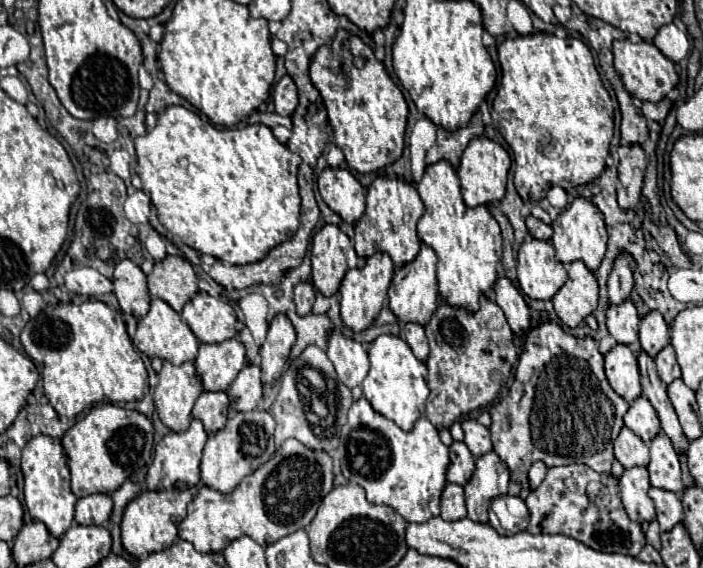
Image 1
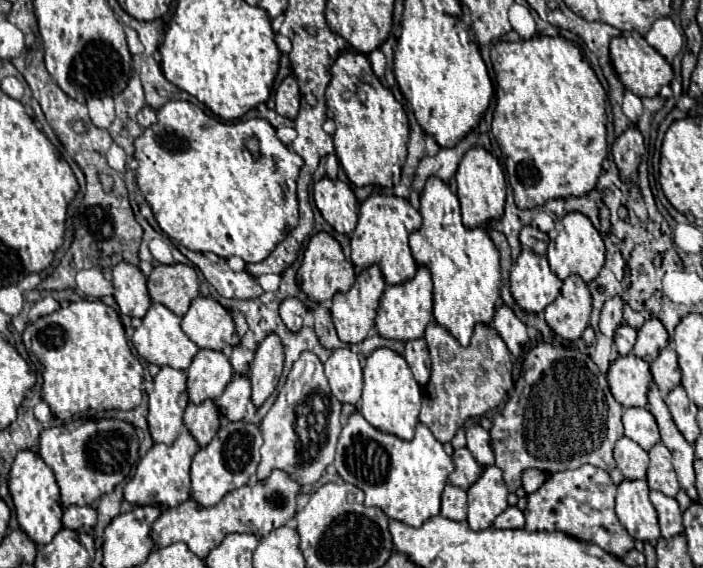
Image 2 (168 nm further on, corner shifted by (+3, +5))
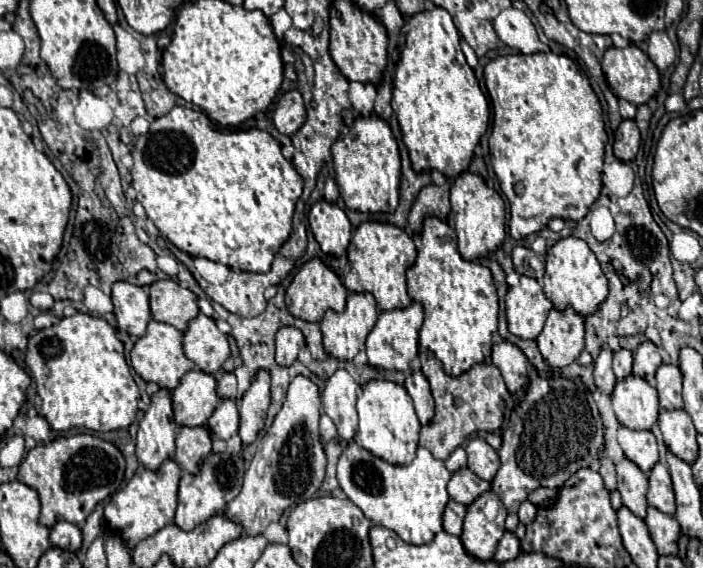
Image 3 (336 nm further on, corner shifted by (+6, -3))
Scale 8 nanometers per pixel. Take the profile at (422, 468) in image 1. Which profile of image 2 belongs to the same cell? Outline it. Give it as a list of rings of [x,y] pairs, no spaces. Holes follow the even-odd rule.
[[[354,412],[342,428],[334,466],[338,470],[338,476],[344,482],[354,484],[364,492],[364,504],[366,506],[376,506],[388,518],[402,520],[404,524],[408,524],[412,528],[420,528],[424,524],[424,520],[440,514],[440,496],[442,496],[444,486],[448,484],[448,474],[454,470],[452,458],[444,452],[444,446],[432,436],[432,432],[424,424],[418,424],[414,440],[406,442],[406,440],[396,438],[394,434],[390,436],[386,432],[376,430],[374,426],[370,426],[364,420],[364,416],[360,412]]]

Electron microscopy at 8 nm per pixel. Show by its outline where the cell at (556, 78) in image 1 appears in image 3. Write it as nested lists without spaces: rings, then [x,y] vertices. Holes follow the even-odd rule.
[[[535,52],[509,54],[491,60],[485,66],[485,86],[493,104],[489,152],[501,190],[511,206],[509,234],[515,240],[521,240],[541,230],[555,216],[565,220],[585,218],[589,206],[601,194],[601,170],[607,144],[603,110],[589,78],[583,76],[579,66],[563,54]]]

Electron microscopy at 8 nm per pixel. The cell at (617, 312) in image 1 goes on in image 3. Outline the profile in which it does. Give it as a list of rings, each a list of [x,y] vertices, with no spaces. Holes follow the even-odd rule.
[[[619,348],[615,350],[613,356],[613,372],[617,376],[617,380],[621,380],[623,376],[631,374],[631,362],[633,362],[633,352],[627,348]]]

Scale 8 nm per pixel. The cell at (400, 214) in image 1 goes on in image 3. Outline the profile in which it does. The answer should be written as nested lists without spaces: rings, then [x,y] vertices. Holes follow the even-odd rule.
[[[379,220],[363,222],[353,232],[353,240],[347,248],[347,256],[349,262],[343,274],[343,284],[351,292],[371,292],[377,300],[379,310],[405,308],[411,304],[411,298],[407,294],[405,270],[415,262],[417,248],[413,244],[413,238],[403,228]]]

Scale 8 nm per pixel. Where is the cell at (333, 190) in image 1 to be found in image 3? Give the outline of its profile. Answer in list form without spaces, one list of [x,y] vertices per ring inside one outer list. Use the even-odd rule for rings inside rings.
[[[321,198],[309,210],[309,226],[325,254],[345,254],[351,240],[351,222],[343,208]]]

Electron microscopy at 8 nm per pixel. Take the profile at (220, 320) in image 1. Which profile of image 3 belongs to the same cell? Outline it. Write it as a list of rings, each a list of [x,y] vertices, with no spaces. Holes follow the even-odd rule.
[[[199,314],[189,322],[183,334],[183,350],[185,356],[197,364],[197,368],[211,374],[221,370],[231,352],[227,334],[223,334],[215,320],[205,314]]]

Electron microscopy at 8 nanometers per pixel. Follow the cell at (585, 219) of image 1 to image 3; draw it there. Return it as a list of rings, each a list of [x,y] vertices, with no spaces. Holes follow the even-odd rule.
[[[567,236],[557,240],[549,250],[547,250],[547,260],[545,260],[545,278],[543,278],[543,292],[545,296],[553,302],[555,308],[563,310],[567,304],[575,308],[575,312],[587,316],[591,314],[607,296],[607,278],[587,246],[585,240]]]

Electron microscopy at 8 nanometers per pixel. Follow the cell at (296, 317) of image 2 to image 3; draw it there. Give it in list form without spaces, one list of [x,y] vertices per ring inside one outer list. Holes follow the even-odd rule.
[[[281,326],[277,330],[277,362],[283,366],[289,366],[295,358],[299,348],[305,344],[305,338],[299,328],[295,326]]]

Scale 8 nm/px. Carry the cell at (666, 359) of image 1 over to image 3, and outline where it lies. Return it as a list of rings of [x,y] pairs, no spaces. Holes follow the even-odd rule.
[[[661,364],[657,370],[659,406],[665,410],[683,408],[681,400],[681,372],[673,364]]]

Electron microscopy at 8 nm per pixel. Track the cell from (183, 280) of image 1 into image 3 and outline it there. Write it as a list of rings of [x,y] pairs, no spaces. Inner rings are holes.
[[[161,278],[151,284],[149,304],[155,320],[171,324],[181,332],[185,332],[189,320],[199,314],[197,296],[173,278]]]

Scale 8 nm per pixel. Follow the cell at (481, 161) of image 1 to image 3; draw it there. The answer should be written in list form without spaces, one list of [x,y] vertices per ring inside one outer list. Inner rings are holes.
[[[473,172],[459,174],[451,184],[451,214],[455,218],[455,232],[459,252],[467,260],[485,256],[501,246],[505,238],[505,202],[485,184],[483,176]]]

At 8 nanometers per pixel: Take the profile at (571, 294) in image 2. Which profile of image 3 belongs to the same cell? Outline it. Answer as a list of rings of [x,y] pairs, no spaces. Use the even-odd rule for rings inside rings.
[[[571,306],[557,310],[551,308],[545,328],[537,336],[537,346],[543,358],[553,368],[563,368],[577,360],[583,350],[585,318]]]

